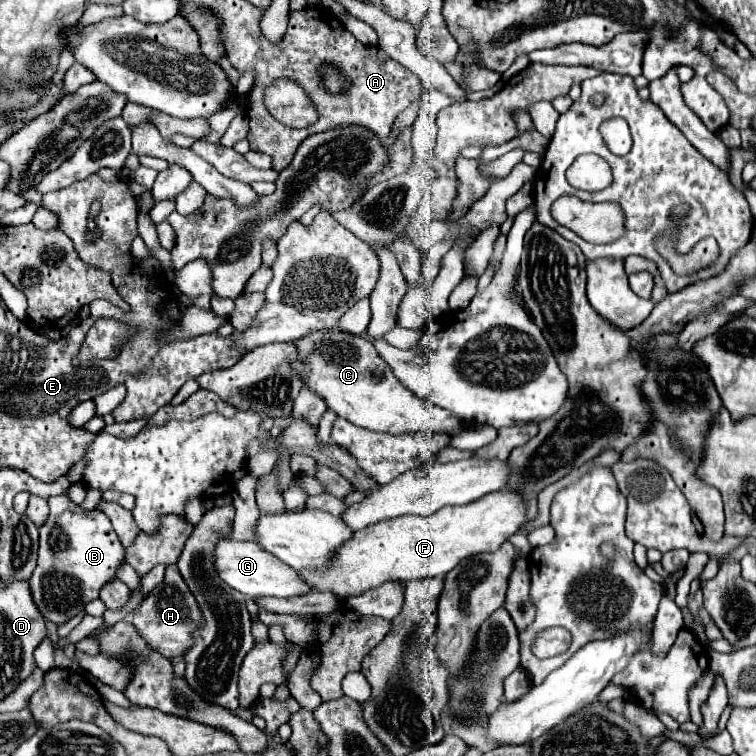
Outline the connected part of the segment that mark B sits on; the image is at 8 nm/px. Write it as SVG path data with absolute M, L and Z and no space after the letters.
M68 491L50 497L50 515L40 527L38 565L30 577L30 589L46 621L66 623L84 611L84 605L98 597L100 589L114 581L126 559L126 547L118 541L110 519L94 509L86 511L70 501Z

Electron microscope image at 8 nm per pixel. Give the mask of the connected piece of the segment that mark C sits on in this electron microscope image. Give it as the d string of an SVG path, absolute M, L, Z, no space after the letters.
M322 329L302 339L294 341L298 349L298 359L290 367L300 375L306 389L324 399L326 407L338 417L372 431L386 433L458 433L464 427L458 427L458 419L430 401L420 399L392 375L388 363L378 355L372 341L350 335L340 329Z

